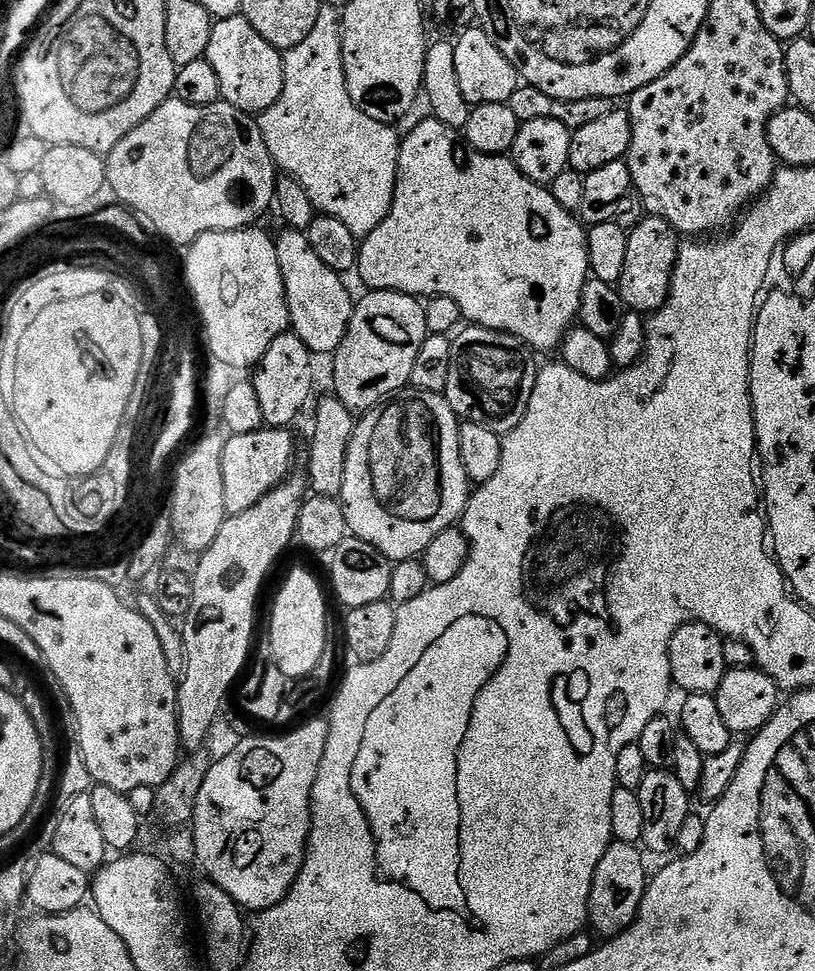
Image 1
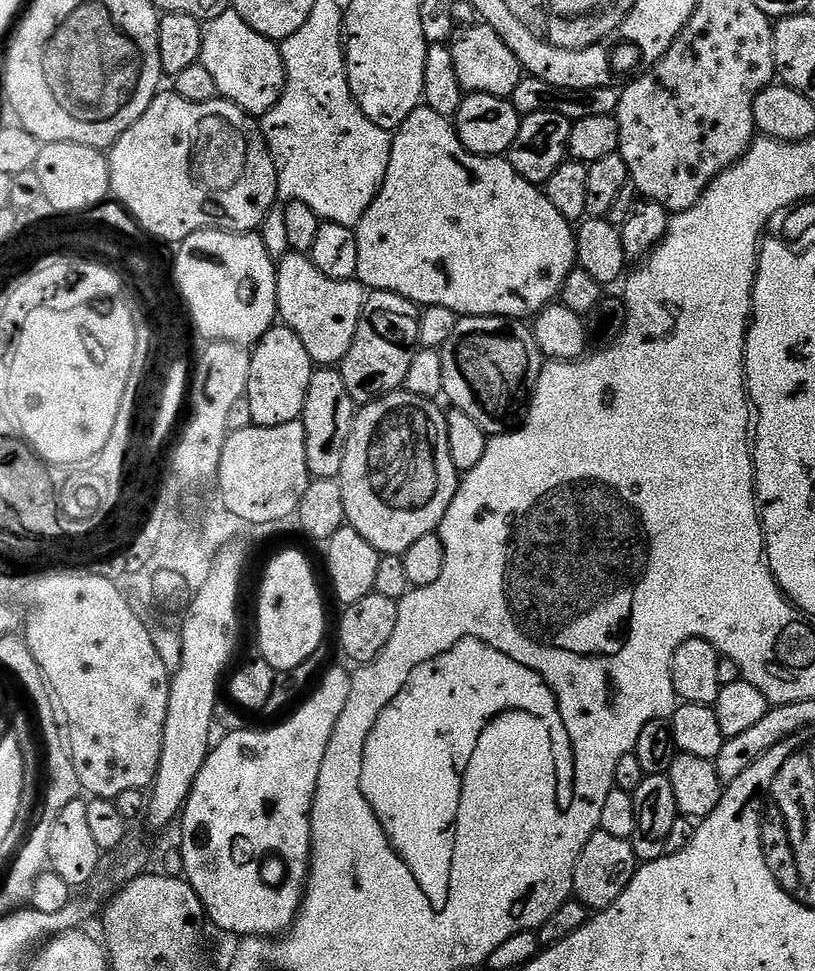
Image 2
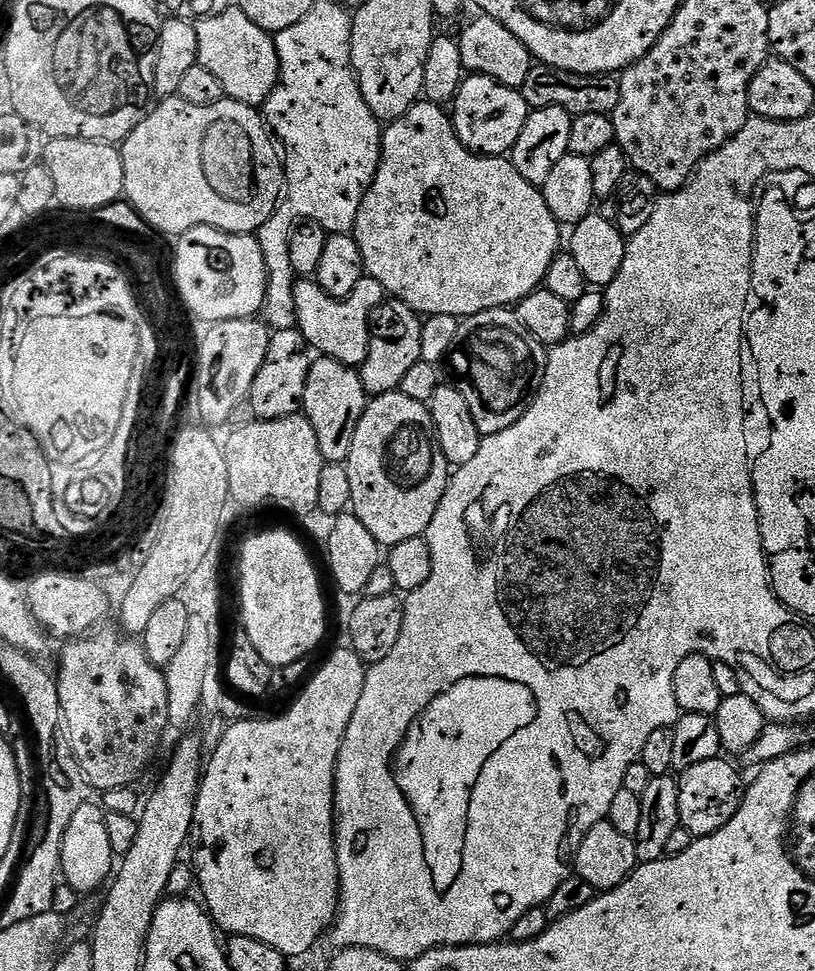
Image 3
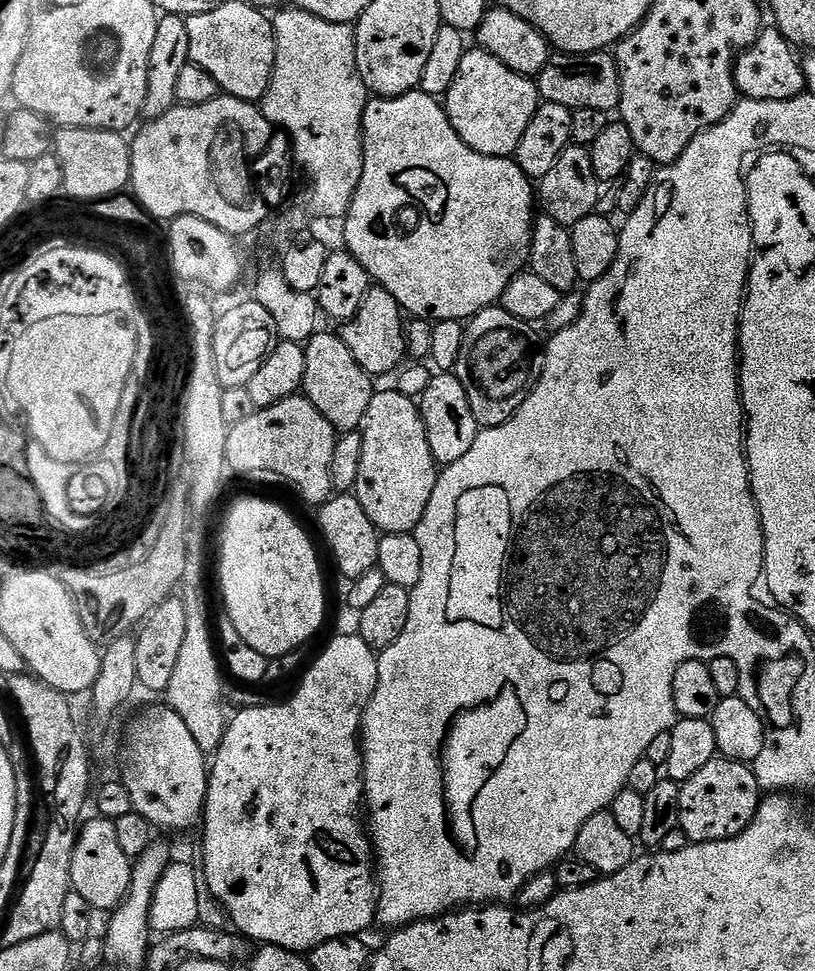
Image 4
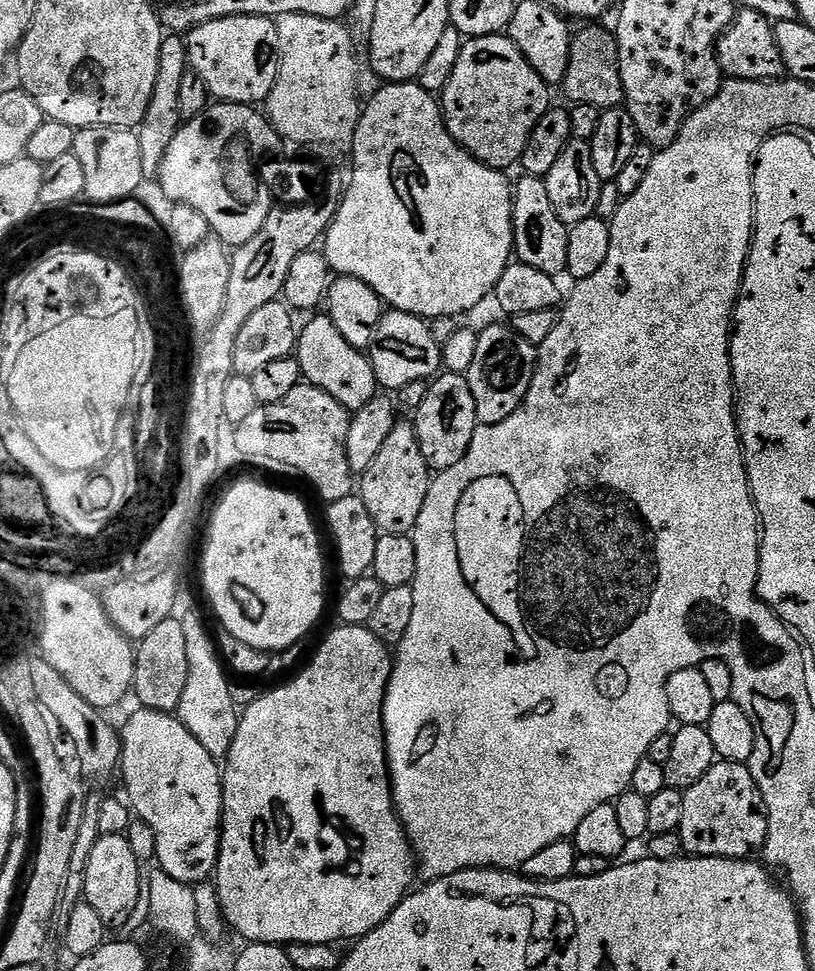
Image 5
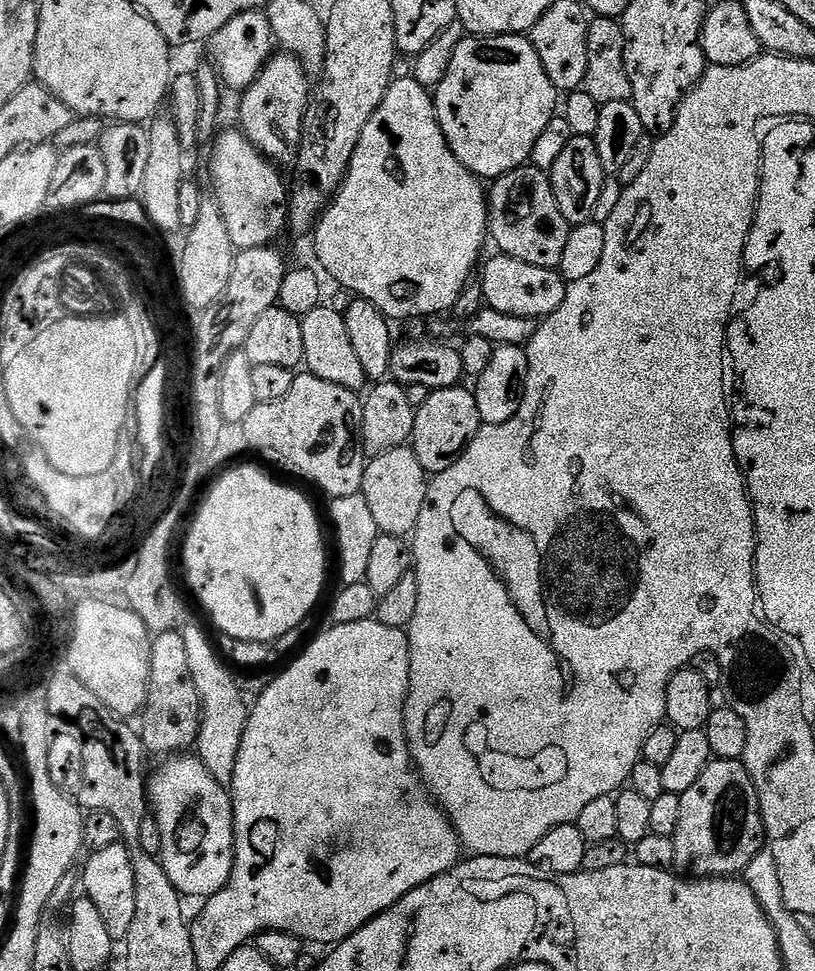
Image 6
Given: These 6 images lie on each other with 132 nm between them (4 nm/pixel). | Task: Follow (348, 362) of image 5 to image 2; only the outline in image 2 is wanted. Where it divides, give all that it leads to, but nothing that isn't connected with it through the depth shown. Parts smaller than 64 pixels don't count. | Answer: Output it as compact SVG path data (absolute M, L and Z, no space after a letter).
M324 366L313 371L310 390L306 390L306 406L302 423L306 430L306 454L304 462L309 477L317 480L334 480L342 470L342 458L346 458L346 442L354 430L358 406L346 390L339 371L332 366Z

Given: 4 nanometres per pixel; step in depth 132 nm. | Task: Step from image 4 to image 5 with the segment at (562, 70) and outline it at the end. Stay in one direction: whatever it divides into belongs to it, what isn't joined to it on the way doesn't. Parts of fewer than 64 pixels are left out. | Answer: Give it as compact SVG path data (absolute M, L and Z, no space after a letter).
M592 22L573 35L570 62L566 66L562 91L569 96L572 104L585 104L603 110L624 104L624 87L618 62L616 33L611 27L599 28L600 26L599 23Z

